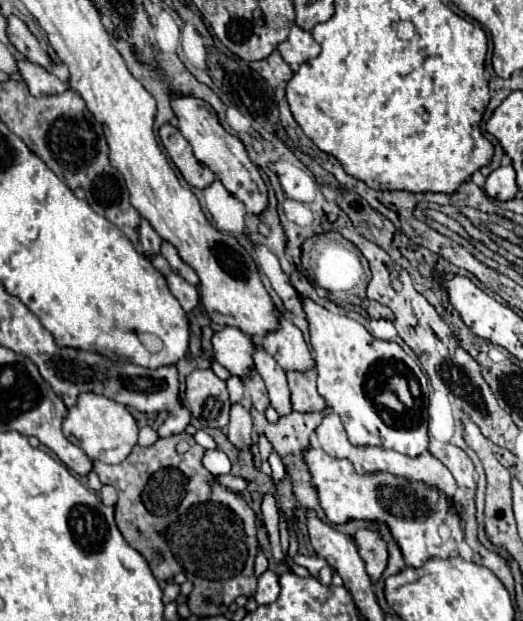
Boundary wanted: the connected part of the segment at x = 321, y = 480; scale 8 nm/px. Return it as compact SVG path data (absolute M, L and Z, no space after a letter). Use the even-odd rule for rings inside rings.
M317 447L309 449L305 459L329 523L345 523L347 519L385 521L411 567L423 567L433 557L449 559L459 555L457 545L463 541L459 515L449 513L447 497L439 495L439 491L431 491L421 483L407 483L407 479L395 479L387 473L359 475L347 459L335 459Z

